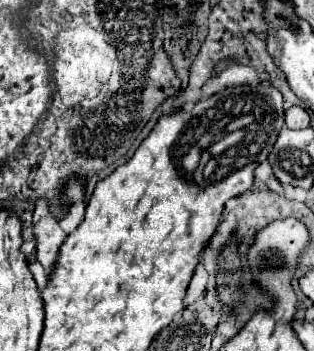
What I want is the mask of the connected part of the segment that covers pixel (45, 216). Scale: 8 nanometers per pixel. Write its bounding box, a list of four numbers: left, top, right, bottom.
[33,199,65,275]

